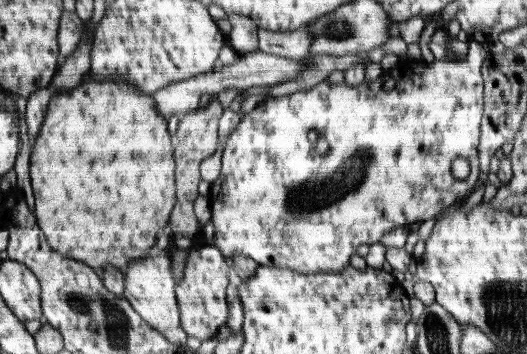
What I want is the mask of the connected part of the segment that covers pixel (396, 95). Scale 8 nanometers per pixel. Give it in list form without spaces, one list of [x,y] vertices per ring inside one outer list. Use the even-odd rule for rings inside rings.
[[[471,41],[469,53],[459,60],[433,61],[431,64],[409,60],[399,60],[397,65],[389,72],[383,74],[375,81],[366,79],[361,85],[349,87],[343,83],[328,84],[326,81],[317,84],[307,91],[297,92],[287,96],[264,97],[251,112],[244,114],[243,120],[237,128],[227,135],[226,144],[222,152],[221,170],[217,180],[210,184],[208,194],[211,201],[211,220],[214,225],[215,246],[231,264],[233,253],[245,253],[246,257],[253,259],[258,265],[288,268],[305,274],[335,273],[349,265],[353,252],[361,244],[378,243],[383,236],[401,226],[414,222],[425,222],[440,215],[453,204],[465,200],[473,186],[479,180],[479,156],[477,146],[481,140],[481,118],[483,118],[484,81],[482,76],[483,62],[489,53],[489,45]],[[311,129],[321,130],[325,134],[331,150],[327,157],[312,154],[312,145],[308,133]],[[455,158],[465,158],[469,161],[469,176],[465,180],[457,180],[451,176],[451,164]]]

